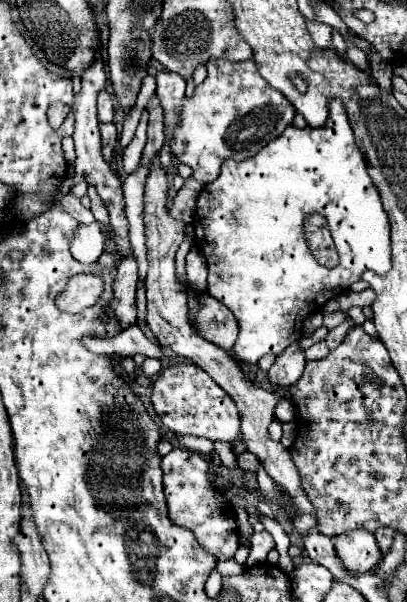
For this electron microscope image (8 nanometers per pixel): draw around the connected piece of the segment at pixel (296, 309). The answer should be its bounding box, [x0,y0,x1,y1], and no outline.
[195,99,389,365]

